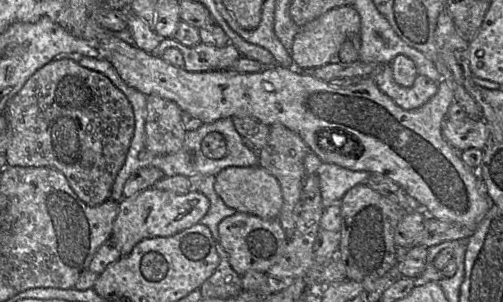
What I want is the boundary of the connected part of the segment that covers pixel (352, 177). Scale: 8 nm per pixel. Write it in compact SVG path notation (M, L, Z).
M312 151L304 159L304 168L306 176L318 176L324 208L340 203L348 190L358 184L367 183L370 174L367 171L350 170L333 163L323 163Z

